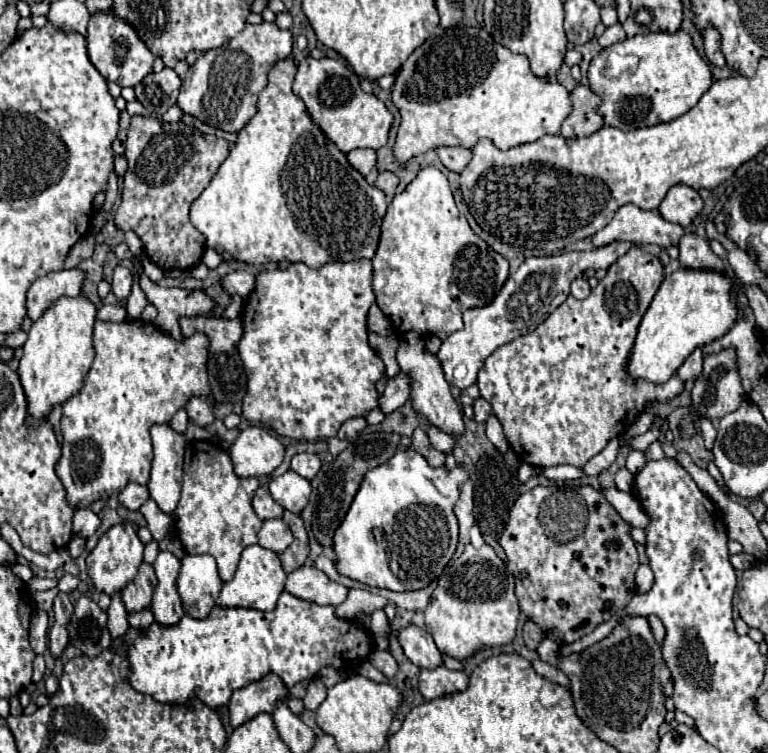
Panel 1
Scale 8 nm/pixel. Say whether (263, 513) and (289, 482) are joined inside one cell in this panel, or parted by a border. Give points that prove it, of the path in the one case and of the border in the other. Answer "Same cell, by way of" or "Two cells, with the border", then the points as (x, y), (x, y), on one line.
Two cells, with the border (266, 484), (269, 489), (269, 492), (271, 493), (271, 496), (273, 497), (273, 500), (275, 500), (277, 504), (280, 504), (284, 508), (284, 511)

